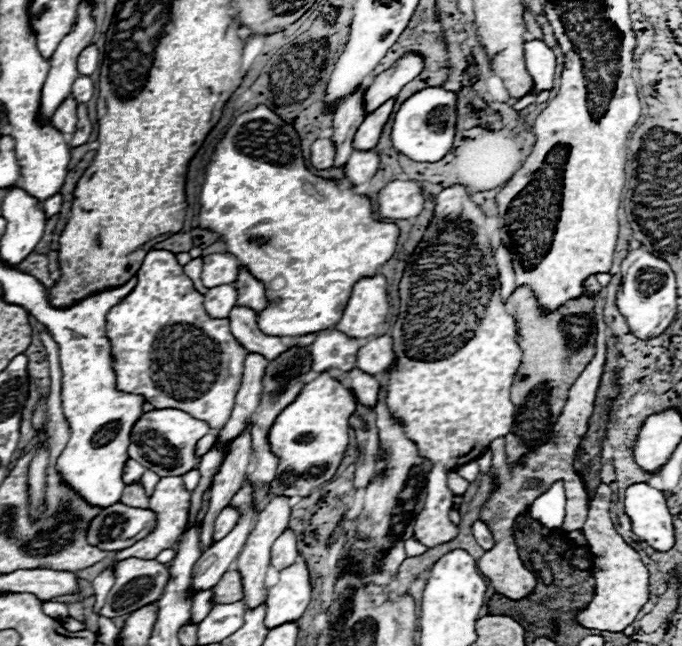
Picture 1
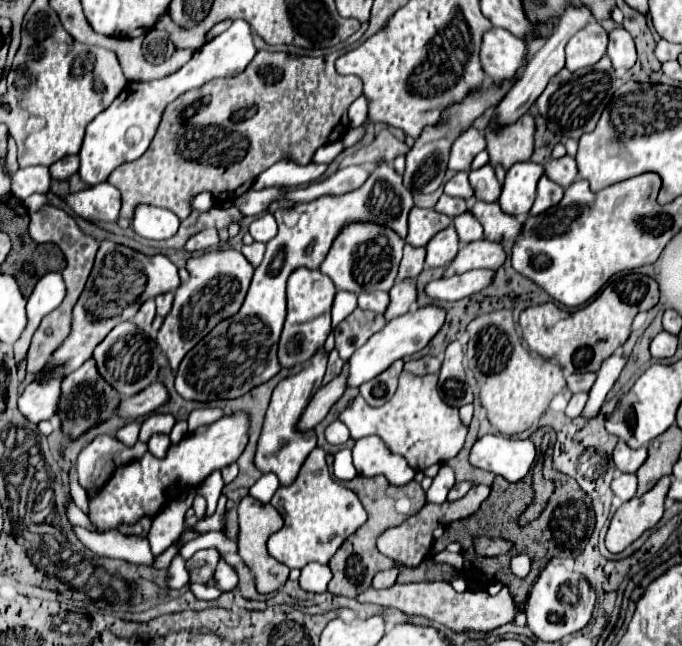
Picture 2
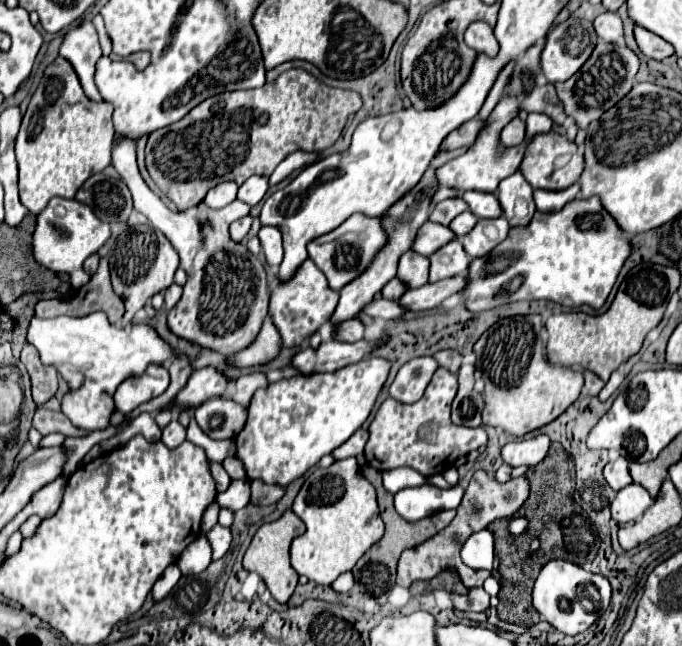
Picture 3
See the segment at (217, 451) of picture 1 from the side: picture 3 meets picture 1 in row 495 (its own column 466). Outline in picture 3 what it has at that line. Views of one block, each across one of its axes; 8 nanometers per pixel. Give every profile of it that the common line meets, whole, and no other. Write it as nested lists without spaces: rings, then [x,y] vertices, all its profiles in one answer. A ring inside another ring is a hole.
[[[464,192],[462,198],[478,218],[498,218],[502,214],[502,208],[500,208],[496,194]]]

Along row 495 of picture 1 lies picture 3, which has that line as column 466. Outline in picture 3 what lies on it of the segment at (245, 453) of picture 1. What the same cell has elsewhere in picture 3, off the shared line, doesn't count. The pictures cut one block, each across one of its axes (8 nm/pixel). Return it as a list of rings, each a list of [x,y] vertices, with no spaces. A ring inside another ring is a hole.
[[[466,210],[466,212],[458,214],[458,216],[450,222],[450,230],[456,234],[458,240],[462,240],[462,238],[476,226],[476,222],[478,222],[478,218],[476,218],[470,210]]]

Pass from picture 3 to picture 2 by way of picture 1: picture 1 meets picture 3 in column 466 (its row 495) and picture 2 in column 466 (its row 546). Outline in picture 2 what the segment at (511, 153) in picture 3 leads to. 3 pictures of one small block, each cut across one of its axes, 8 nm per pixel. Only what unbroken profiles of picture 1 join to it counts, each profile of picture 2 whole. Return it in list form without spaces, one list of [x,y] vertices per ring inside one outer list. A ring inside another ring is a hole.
[[[474,126],[464,130],[452,144],[452,170],[468,172],[472,158],[482,150],[482,142],[486,140]]]

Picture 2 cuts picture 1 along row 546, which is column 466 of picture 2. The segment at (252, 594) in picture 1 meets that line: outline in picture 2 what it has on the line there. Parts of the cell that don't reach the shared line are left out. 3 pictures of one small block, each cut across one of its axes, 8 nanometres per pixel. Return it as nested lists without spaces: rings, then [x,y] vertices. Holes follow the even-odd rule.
[[[478,240],[478,242],[468,242],[460,248],[458,256],[448,264],[444,276],[454,276],[454,274],[464,274],[474,268],[490,268],[498,270],[506,260],[506,254],[500,246],[500,242],[490,242],[490,240]]]

